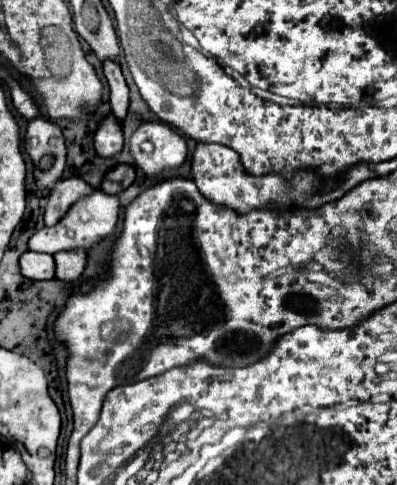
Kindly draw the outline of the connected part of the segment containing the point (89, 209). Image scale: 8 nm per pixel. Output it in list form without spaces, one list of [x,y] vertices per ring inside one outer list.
[[[93,190],[87,200],[79,200],[75,208],[55,226],[55,228],[43,228],[35,232],[29,240],[29,250],[33,252],[45,252],[45,254],[55,254],[59,250],[89,250],[93,244],[107,240],[115,234],[115,226],[119,220],[119,198],[117,196],[107,196],[101,190]]]

